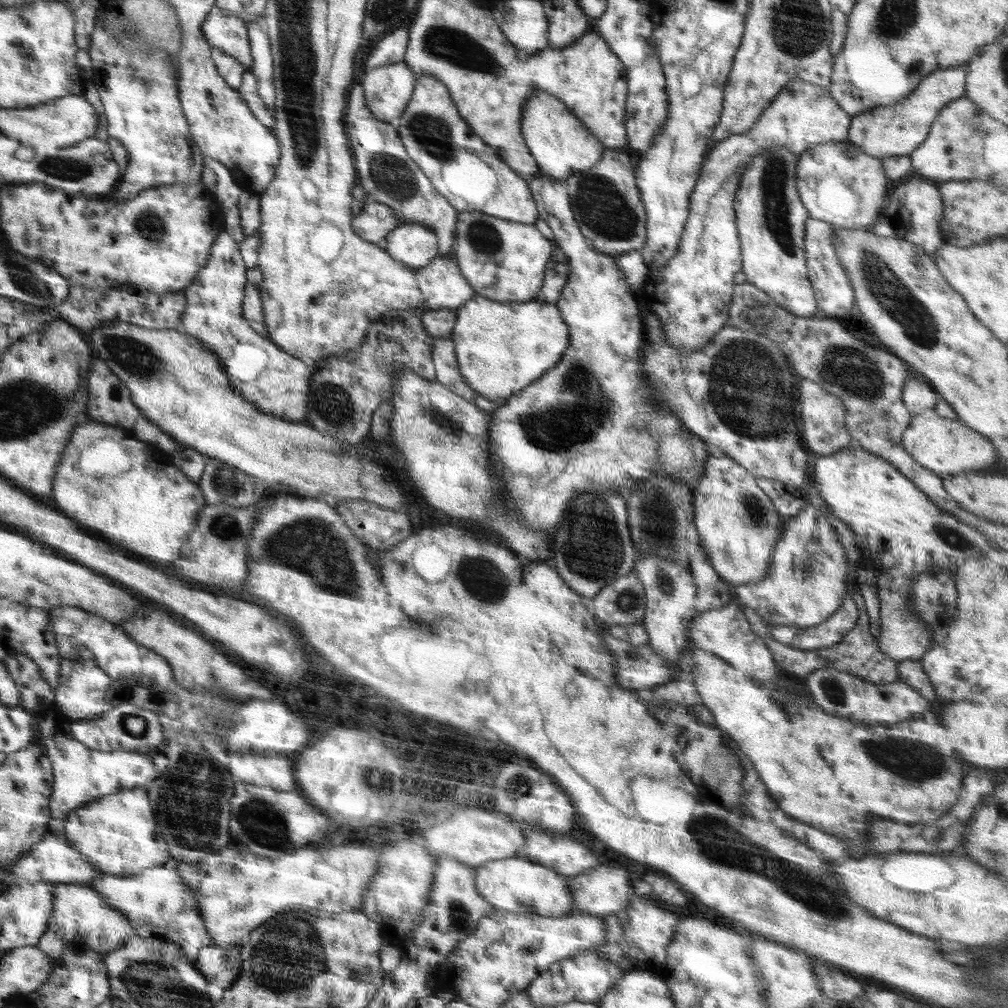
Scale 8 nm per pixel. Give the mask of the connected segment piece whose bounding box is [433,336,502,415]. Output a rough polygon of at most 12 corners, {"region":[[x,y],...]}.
{"region":[[452,336],[436,339],[436,381],[489,415],[502,402],[468,386]]}

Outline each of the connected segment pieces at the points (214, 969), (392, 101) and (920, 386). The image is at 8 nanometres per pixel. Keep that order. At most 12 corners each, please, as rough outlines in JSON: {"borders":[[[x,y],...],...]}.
{"borders":[[[239,946],[201,948],[193,962],[210,984],[232,988]],[[403,60],[363,73],[381,121],[402,115],[417,78]],[[920,374],[906,377],[902,402],[912,416],[934,408],[941,396]]]}

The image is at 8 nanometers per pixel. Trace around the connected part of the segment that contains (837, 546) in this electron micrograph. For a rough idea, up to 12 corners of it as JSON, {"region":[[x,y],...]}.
{"region":[[808,504],[768,574],[737,586],[776,625],[822,624],[846,600],[846,550]]}

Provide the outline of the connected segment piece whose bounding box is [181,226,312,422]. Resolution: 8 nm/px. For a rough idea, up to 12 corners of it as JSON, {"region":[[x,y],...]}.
{"region":[[223,228],[183,291],[186,333],[260,411],[304,422],[309,362],[243,318],[246,265]]}

